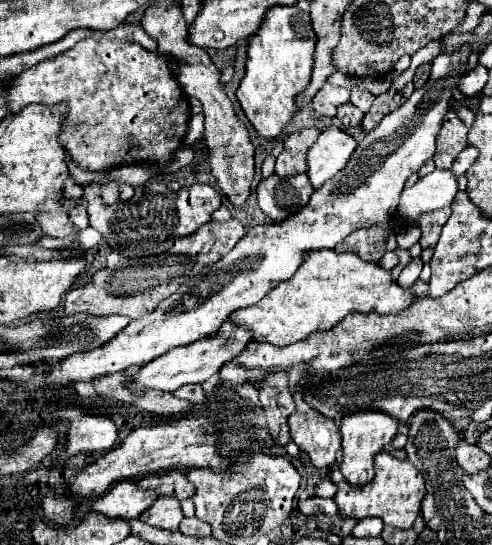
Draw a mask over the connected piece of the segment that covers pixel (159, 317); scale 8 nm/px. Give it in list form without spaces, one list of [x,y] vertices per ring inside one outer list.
[[[462,47],[462,51],[452,57],[434,57],[428,83],[416,89],[400,109],[388,113],[374,131],[366,133],[346,167],[316,189],[310,203],[306,203],[302,211],[282,223],[252,227],[226,257],[210,267],[204,267],[198,275],[194,275],[194,279],[180,285],[178,291],[160,301],[152,313],[134,319],[122,333],[99,349],[64,359],[50,371],[48,381],[52,385],[66,387],[78,381],[90,381],[102,375],[126,371],[128,367],[142,367],[174,347],[190,345],[206,335],[212,335],[230,313],[258,303],[270,289],[276,287],[276,283],[290,279],[302,265],[306,251],[334,249],[352,231],[388,221],[398,207],[398,197],[406,179],[434,155],[436,135],[442,129],[442,117],[448,113],[452,101],[450,91],[458,85],[458,71],[464,67],[468,55],[470,49]]]

